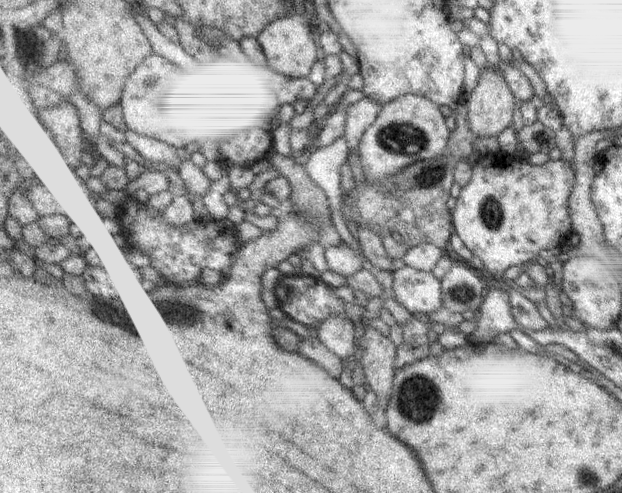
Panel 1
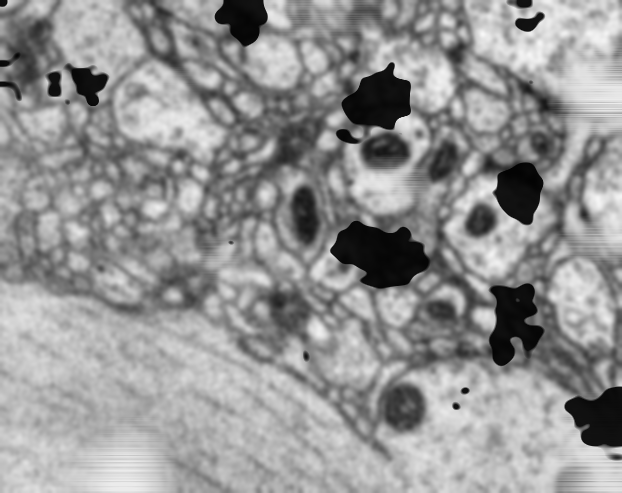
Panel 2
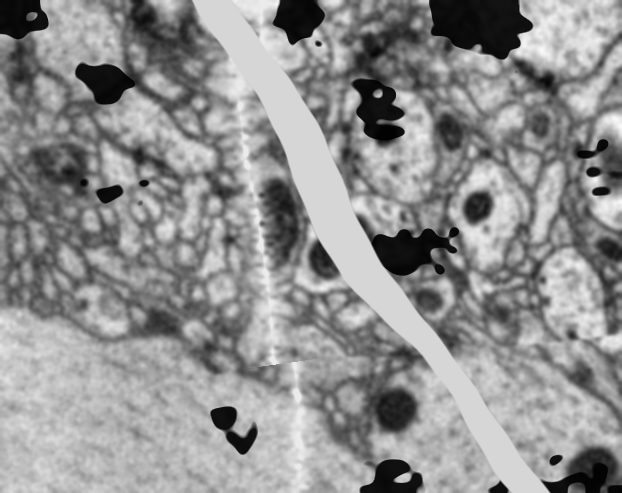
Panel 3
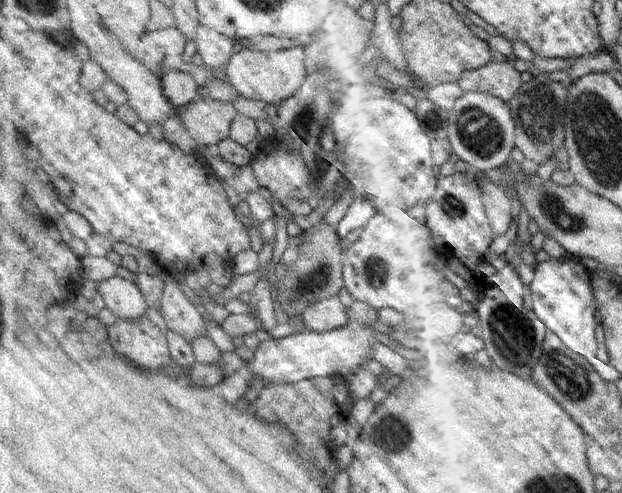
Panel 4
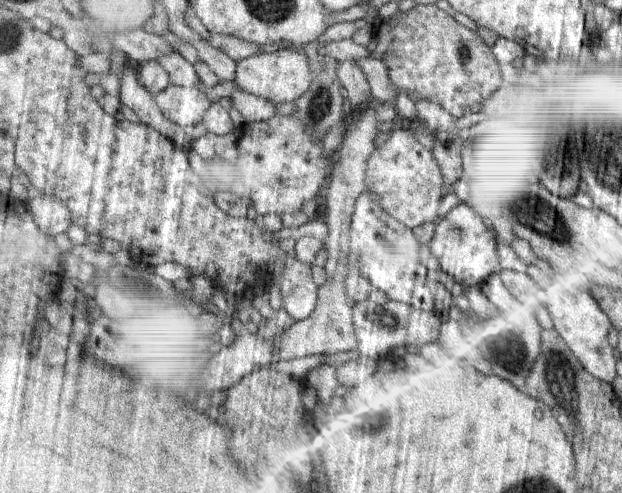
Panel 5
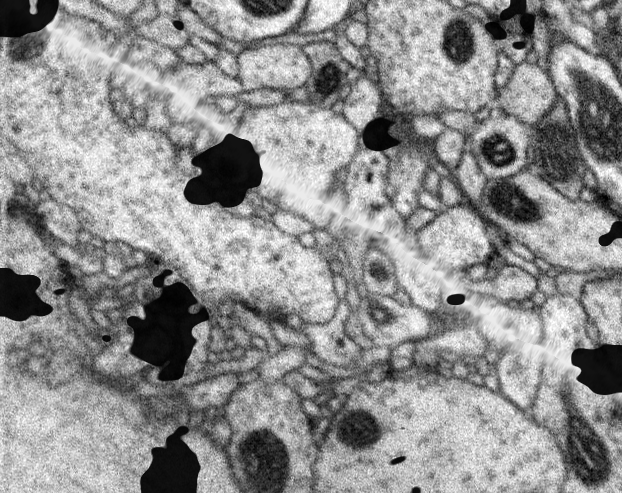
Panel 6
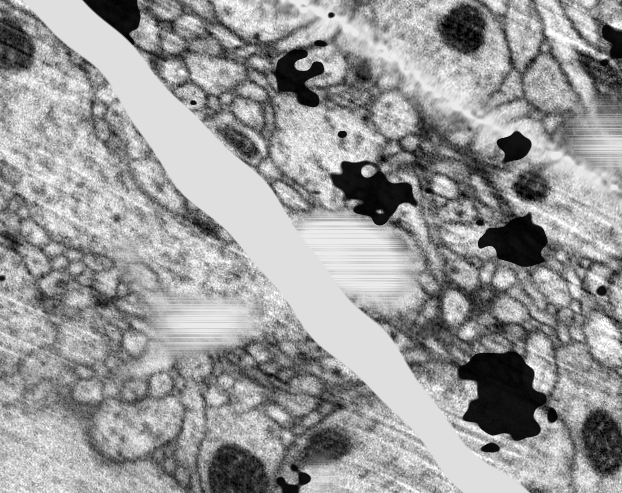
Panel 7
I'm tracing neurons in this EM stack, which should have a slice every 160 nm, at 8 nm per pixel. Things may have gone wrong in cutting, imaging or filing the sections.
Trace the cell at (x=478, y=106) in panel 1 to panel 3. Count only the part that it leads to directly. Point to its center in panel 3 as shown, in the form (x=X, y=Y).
(x=490, y=96)

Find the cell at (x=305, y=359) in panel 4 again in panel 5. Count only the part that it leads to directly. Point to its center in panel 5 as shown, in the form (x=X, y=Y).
(x=249, y=353)

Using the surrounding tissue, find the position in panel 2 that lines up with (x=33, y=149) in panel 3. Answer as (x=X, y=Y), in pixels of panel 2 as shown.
(x=53, y=133)

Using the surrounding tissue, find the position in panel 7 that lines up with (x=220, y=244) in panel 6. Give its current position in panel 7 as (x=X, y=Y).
(x=202, y=261)

